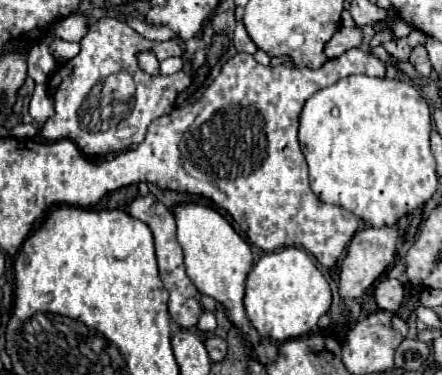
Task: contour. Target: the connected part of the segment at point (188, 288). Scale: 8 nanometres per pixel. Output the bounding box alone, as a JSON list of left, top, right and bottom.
[130,193,204,329]

